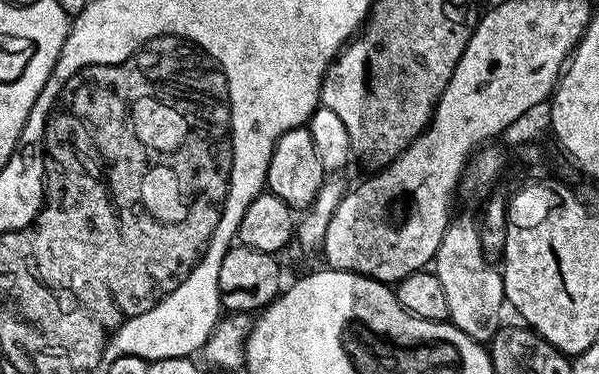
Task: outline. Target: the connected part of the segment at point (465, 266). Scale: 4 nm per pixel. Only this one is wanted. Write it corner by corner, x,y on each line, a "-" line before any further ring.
456,216
448,225
433,262
433,271
441,280
448,301
451,324
480,344
489,343
499,331
501,313
505,310
502,272
486,258
479,235
480,222
471,217

